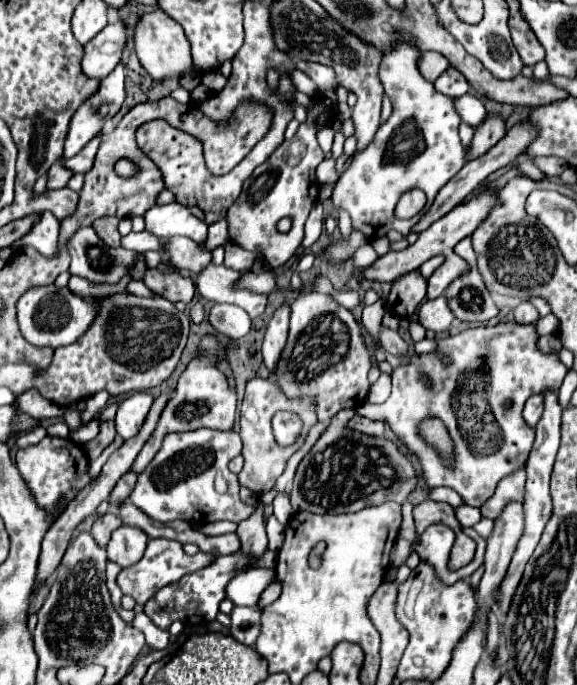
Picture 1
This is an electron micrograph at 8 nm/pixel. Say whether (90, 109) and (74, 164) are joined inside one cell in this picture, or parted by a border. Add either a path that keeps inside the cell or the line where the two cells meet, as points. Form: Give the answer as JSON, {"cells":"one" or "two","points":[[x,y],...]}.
{"cells":"two","points":[[62,159],[72,158],[80,152],[80,149],[84,148],[84,145],[88,144],[88,141],[92,140],[92,137],[98,136],[101,133]]}

